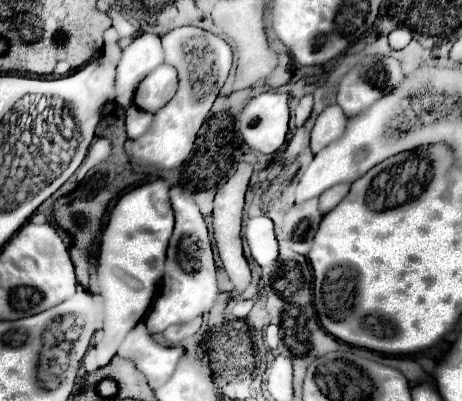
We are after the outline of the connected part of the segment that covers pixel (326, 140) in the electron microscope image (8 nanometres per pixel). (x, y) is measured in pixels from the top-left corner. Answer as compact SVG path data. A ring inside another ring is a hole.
M339 106L325 108L311 132L311 150L313 154L321 152L327 144L335 142L339 136L343 136L343 128L347 126L347 116Z

